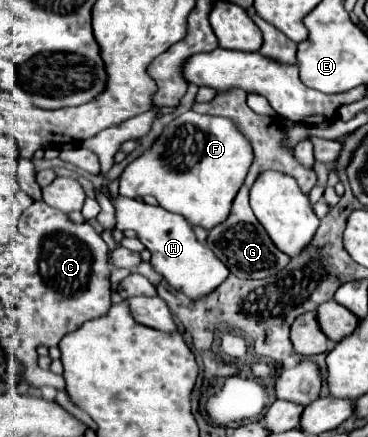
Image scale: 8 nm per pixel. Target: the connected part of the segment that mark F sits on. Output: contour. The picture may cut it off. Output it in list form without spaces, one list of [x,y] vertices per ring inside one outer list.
[[[187,111],[187,113],[181,113],[175,121],[171,121],[163,129],[161,137],[153,143],[153,147],[147,149],[137,161],[133,161],[123,171],[119,179],[119,193],[131,199],[153,195],[163,209],[183,215],[191,225],[209,229],[221,223],[225,215],[229,215],[229,207],[239,187],[243,185],[251,163],[253,163],[253,147],[249,139],[241,131],[237,131],[237,125],[231,119],[209,117],[209,115],[201,115],[195,111]]]

